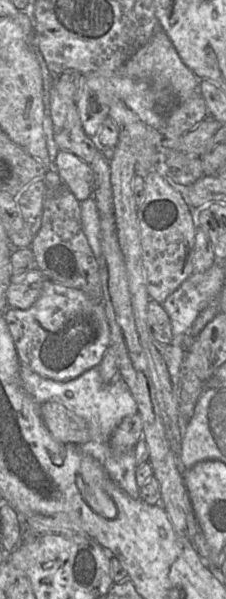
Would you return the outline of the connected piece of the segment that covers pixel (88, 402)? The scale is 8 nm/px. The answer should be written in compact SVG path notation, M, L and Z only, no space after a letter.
M21 363L20 381L28 395L39 404L58 402L75 415L83 418L89 426L94 441L106 441L111 432L126 418L138 414L137 404L126 384L120 378L107 384L102 380L98 367L92 368L79 377L58 382L45 378Z

